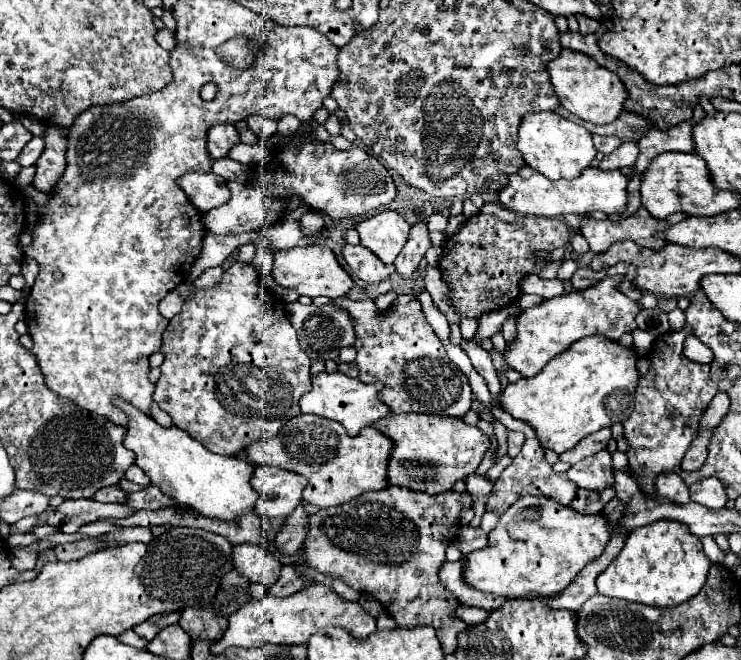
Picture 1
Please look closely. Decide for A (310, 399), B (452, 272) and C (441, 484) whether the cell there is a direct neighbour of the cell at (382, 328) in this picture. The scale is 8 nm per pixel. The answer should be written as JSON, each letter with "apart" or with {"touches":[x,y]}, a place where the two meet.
{"A":{"touches":[378,392]},"B":"apart","C":{"touches":[427,413]}}

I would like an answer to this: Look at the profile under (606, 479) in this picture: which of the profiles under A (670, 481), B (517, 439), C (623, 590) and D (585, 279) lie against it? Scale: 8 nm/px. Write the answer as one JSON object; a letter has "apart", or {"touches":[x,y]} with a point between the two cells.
{"A":"apart","B":"apart","C":"apart","D":"apart"}

